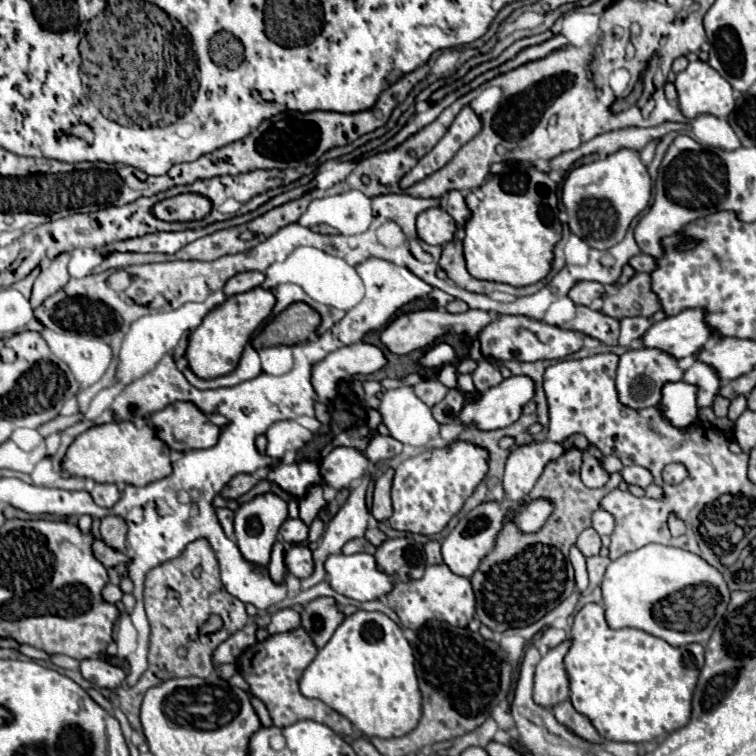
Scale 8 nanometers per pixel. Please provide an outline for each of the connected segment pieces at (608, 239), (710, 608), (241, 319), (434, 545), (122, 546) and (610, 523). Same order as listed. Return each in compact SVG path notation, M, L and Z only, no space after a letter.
M622 148L604 160L572 168L564 180L562 202L568 212L572 234L580 236L580 240L596 250L608 250L624 238L630 222L648 206L650 176L640 154Z
M648 544L610 562L602 580L602 596L610 628L638 628L672 646L690 642L706 646L730 604L728 584L716 568L694 552L662 544Z
M254 288L244 294L230 296L224 304L214 308L202 320L202 324L190 334L188 348L186 348L186 360L188 360L190 370L198 378L204 378L204 380L226 376L228 372L232 372L236 368L236 364L240 362L246 342L250 340L252 332L268 318L274 302L276 302L276 298L270 290Z
M430 540L430 542L424 546L424 550L426 550L428 564L442 564L442 562L444 562L444 560L442 560L442 554L440 554L440 542Z
M104 516L100 532L102 532L102 540L108 546L112 546L112 548L116 548L120 552L126 550L128 526L124 524L124 520L120 520L120 516Z
M596 510L596 512L592 514L592 528L594 528L600 536L610 534L610 532L614 530L614 518L612 518L608 512L604 512L604 510Z

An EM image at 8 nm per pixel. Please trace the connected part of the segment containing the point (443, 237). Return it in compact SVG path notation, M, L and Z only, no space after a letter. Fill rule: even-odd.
M428 208L418 214L418 236L428 244L448 244L456 232L456 220L444 208Z

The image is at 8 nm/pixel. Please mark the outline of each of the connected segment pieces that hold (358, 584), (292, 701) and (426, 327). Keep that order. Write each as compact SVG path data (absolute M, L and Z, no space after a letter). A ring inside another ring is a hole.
M334 554L326 560L326 572L330 574L330 586L352 600L368 602L380 600L392 590L392 578L382 572L370 554Z
M296 628L292 632L268 636L264 642L256 642L252 648L242 652L242 656L238 658L238 666L240 666L242 676L250 684L252 694L256 694L266 704L266 708L274 720L274 726L284 728L284 726L296 724L300 720L314 720L314 722L326 724L340 736L352 734L350 720L346 720L344 716L340 716L336 710L328 708L320 700L304 698L298 688L300 676L304 674L308 664L316 658L316 652L318 650L312 644L312 640L308 638L308 634L302 628Z
M444 308L440 310L416 310L416 312L408 312L398 316L396 320L392 320L386 330L382 332L382 342L390 348L390 352L394 354L410 354L412 350L430 346L438 336L446 334L446 332L456 332L456 334L468 334L474 336L478 334L488 322L492 320L492 316L484 310L468 310L464 314L450 314Z

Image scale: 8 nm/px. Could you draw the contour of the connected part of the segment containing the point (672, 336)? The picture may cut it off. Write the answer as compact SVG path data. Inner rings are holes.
M700 308L684 310L678 316L666 316L644 334L644 346L660 348L674 358L696 354L712 338L712 328L704 324Z

